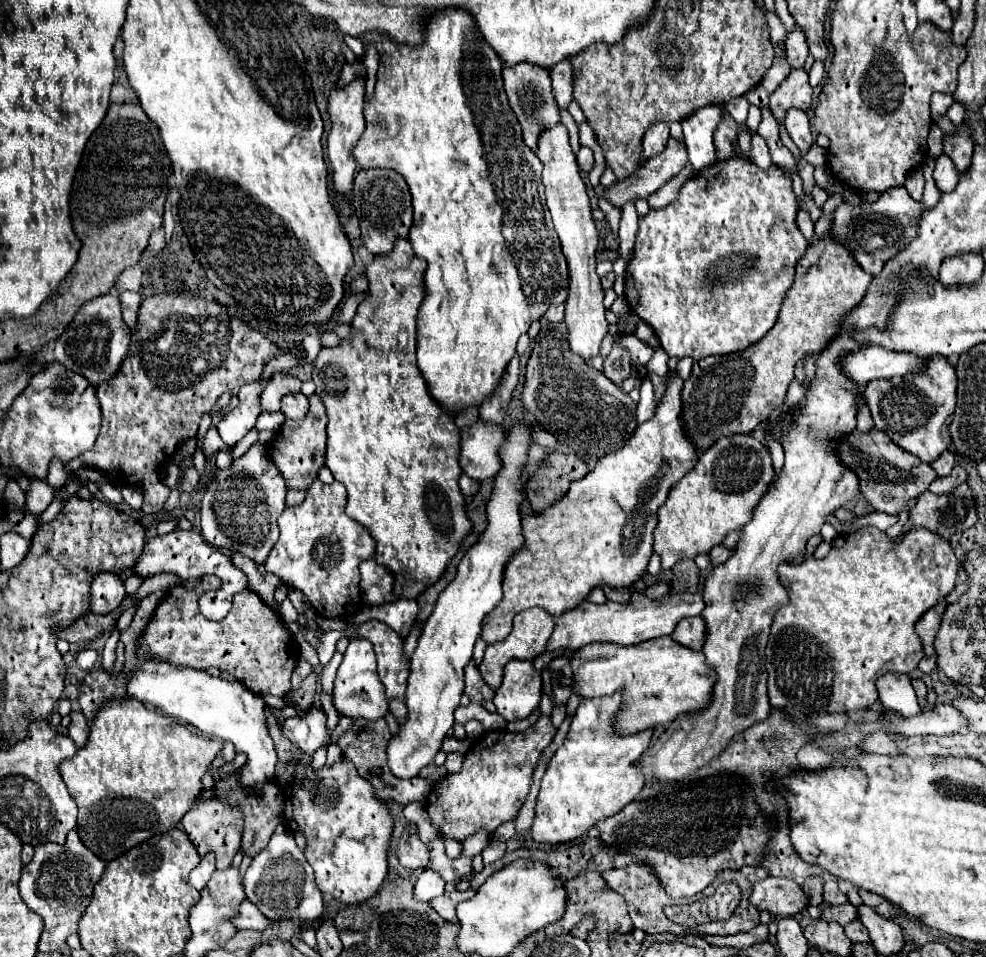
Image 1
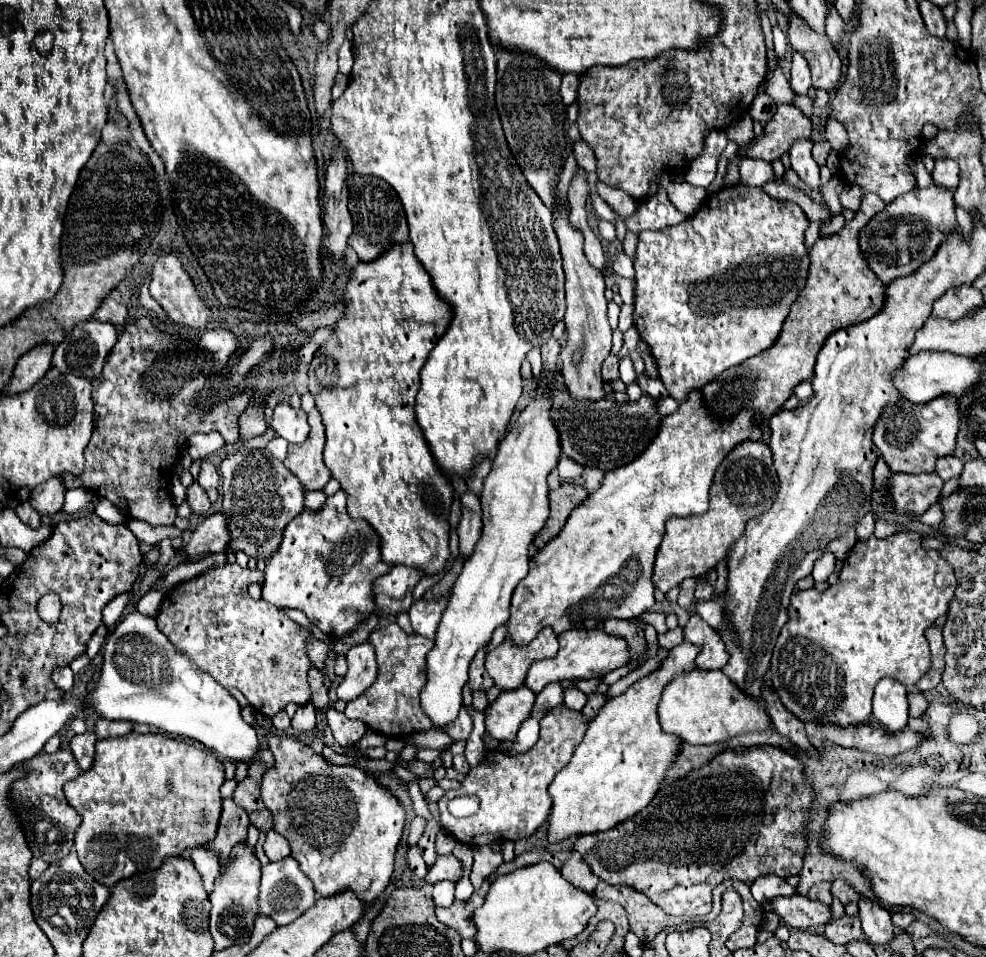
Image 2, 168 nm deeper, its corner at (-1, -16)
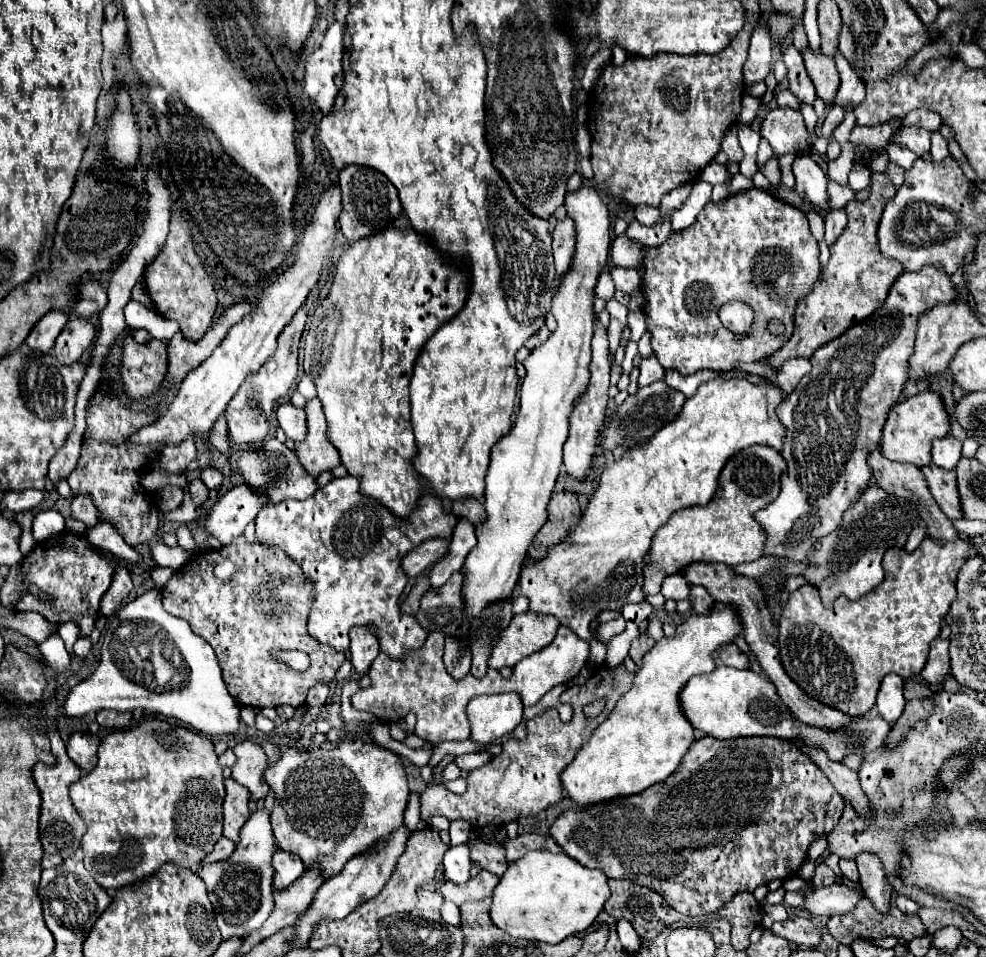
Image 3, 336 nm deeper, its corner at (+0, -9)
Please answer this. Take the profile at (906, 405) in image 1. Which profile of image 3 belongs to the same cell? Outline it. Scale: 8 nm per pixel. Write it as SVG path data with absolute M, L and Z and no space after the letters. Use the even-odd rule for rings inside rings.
M928 389L918 395L908 397L902 403L896 403L882 429L882 443L880 451L886 459L898 461L898 463L912 463L916 467L924 467L930 463L930 451L934 439L944 439L946 433L950 433L950 415L944 407L944 401L940 393Z

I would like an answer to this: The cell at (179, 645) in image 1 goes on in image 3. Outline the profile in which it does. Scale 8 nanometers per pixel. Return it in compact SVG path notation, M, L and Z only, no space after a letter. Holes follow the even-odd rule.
M242 535L230 545L224 545L222 551L200 551L184 567L174 571L162 589L162 605L170 615L188 621L192 633L198 633L212 645L230 693L240 705L246 707L302 707L308 689L318 681L332 681L334 673L346 659L344 653L320 643L308 633L306 621L308 605L312 605L312 587L306 583L306 577L300 573L300 569L296 569L296 563L284 557L284 553L278 549L264 549L260 543L248 543ZM272 649L298 649L308 653L310 669L298 673L284 663L274 661L270 657Z

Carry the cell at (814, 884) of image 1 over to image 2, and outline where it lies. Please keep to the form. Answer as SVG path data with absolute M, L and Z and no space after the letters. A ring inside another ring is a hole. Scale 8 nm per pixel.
M815 884L811 890L809 890L809 898L811 900L821 900L825 904L831 904L831 884Z

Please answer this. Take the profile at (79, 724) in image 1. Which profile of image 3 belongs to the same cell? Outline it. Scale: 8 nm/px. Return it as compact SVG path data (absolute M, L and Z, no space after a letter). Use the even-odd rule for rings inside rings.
M74 733L70 737L70 741L66 743L68 749L68 757L84 771L92 771L96 767L98 761L98 745L100 745L100 737L92 735L92 733Z

